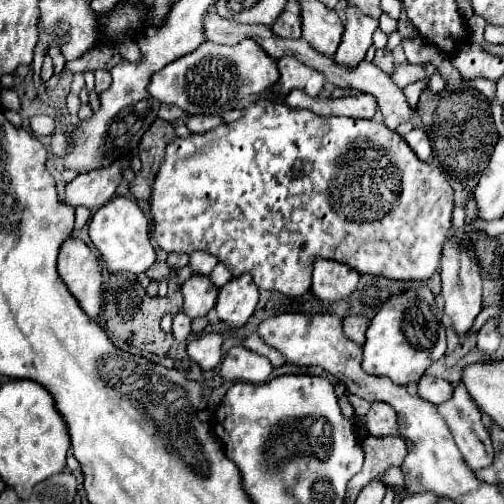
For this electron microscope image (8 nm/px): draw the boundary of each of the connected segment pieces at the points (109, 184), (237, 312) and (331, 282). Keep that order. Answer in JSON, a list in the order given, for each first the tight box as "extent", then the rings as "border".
[{"extent":[65,159,129,209],"border":[[[121,159],[105,169],[95,169],[83,175],[77,175],[71,183],[65,187],[65,205],[71,207],[87,207],[87,209],[99,209],[109,199],[113,199],[117,185],[123,179],[123,169],[129,167],[129,159]]]},{"extent":[215,273,259,327],"border":[[[249,273],[231,279],[219,289],[215,311],[219,319],[231,327],[243,327],[253,315],[259,301],[259,289],[253,285]]]},{"extent":[311,259,361,303],"border":[[[321,259],[321,261],[315,261],[313,289],[311,291],[321,301],[329,301],[329,303],[341,301],[357,289],[359,277],[361,275],[345,263]]]}]

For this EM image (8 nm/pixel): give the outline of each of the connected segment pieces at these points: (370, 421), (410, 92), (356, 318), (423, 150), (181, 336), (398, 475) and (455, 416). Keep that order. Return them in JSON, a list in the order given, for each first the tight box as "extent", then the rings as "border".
[{"extent":[365,401,399,437],"border":[[[373,401],[369,413],[365,415],[367,429],[375,437],[385,437],[385,435],[399,435],[397,429],[397,413],[389,403],[383,401]]]},{"extent":[403,81,427,107],"border":[[[415,81],[415,83],[411,83],[411,85],[407,85],[403,91],[405,91],[405,97],[407,97],[407,103],[411,105],[411,107],[417,107],[417,101],[419,101],[419,95],[421,95],[421,91],[425,91],[427,89],[427,81]]]},{"extent":[343,315,369,345],"border":[[[349,315],[343,319],[343,333],[357,345],[365,343],[367,327],[369,327],[369,319],[365,319],[363,315]]]},{"extent":[405,129,431,161],"border":[[[413,129],[405,135],[405,141],[409,141],[409,147],[417,153],[417,157],[421,157],[423,161],[427,161],[431,157],[431,141],[427,137],[427,133],[423,129]]]},{"extent":[171,311,191,341],"border":[[[183,311],[177,313],[175,319],[173,319],[173,329],[171,331],[173,331],[173,337],[177,341],[185,341],[191,333],[191,317],[187,317]]]},{"extent":[383,467,405,487],"border":[[[392,467],[385,473],[383,479],[383,484],[386,486],[397,486],[397,487],[405,487],[404,476],[400,470],[400,468]]]},{"extent":[439,383,493,471],"border":[[[463,383],[455,387],[455,395],[449,401],[439,405],[439,413],[445,417],[467,465],[471,465],[473,471],[489,467],[493,463],[493,445],[481,423],[479,407]]]}]

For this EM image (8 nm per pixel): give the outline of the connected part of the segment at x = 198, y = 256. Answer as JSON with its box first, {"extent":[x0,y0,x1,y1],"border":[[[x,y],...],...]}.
{"extent":[189,253,217,275],"border":[[[193,253],[189,261],[189,267],[197,275],[209,275],[215,265],[217,265],[217,257],[213,257],[211,253]]]}

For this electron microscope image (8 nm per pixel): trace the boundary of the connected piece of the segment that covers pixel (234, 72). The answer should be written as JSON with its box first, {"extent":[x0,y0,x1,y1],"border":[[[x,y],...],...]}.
{"extent":[149,39,279,115],"border":[[[243,39],[241,43],[227,47],[217,43],[201,43],[189,55],[165,65],[161,71],[151,75],[149,93],[161,103],[177,105],[185,113],[193,115],[223,115],[233,109],[241,99],[249,95],[263,93],[269,85],[277,83],[279,71],[273,57],[269,57],[261,45],[253,39]]]}

